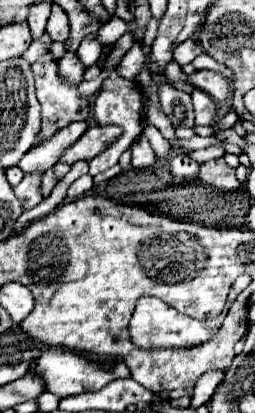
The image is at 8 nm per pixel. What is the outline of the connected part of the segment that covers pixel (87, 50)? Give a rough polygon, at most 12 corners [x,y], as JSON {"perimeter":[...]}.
{"perimeter":[[98,33],[86,35],[78,47],[80,61],[90,67],[104,53]]}

